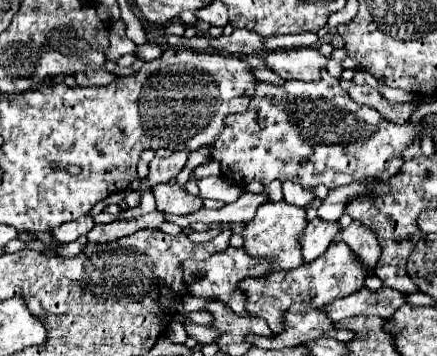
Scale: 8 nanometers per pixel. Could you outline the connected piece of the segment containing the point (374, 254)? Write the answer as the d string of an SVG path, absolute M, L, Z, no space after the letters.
M352 221L346 229L336 233L334 243L340 243L340 241L352 249L352 253L356 255L356 259L362 263L362 267L366 271L372 271L376 267L382 249L380 249L372 229L368 229L360 221Z

